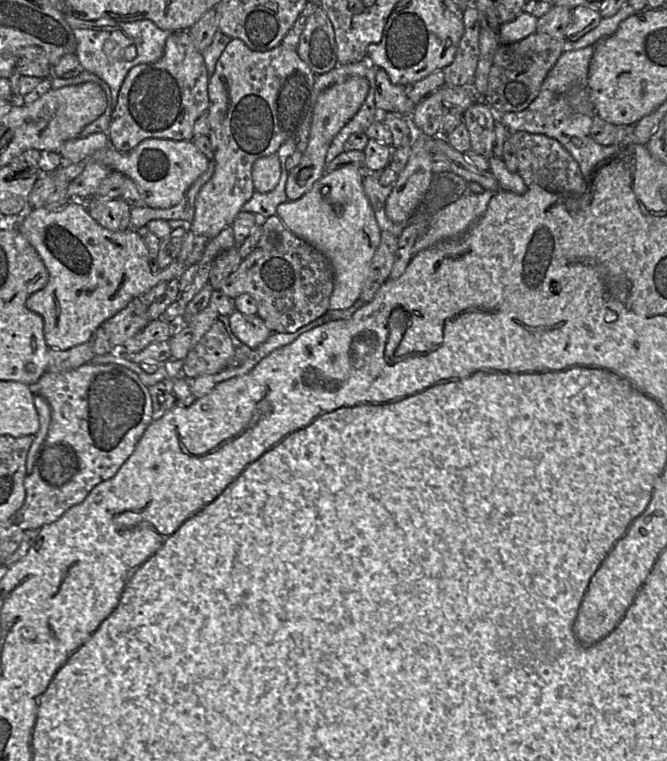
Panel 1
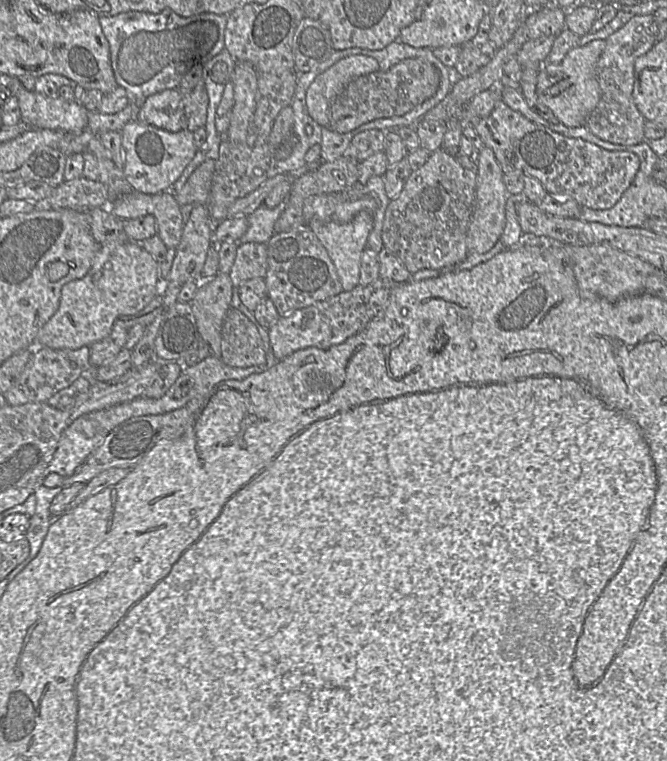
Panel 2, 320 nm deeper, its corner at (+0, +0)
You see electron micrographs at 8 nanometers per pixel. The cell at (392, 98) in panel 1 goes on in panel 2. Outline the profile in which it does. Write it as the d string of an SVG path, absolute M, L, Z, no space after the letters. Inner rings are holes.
M501 100L489 116L472 126L493 150L504 174L520 171L539 180L548 194L569 196L594 210L613 207L639 170L640 160L633 152L608 151L581 138L566 137L531 122Z

